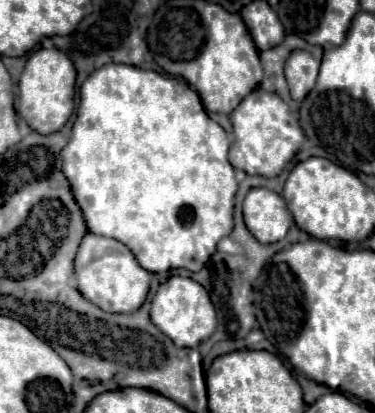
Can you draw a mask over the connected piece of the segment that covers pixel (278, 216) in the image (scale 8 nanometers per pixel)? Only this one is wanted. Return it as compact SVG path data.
M258 187L250 189L244 199L244 221L260 243L276 243L288 233L292 215L278 193Z

